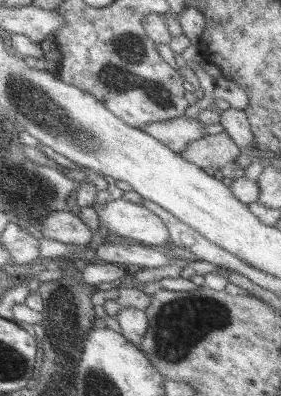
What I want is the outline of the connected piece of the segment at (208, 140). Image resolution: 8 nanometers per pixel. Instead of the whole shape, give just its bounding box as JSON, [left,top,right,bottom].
[177,133,239,170]

